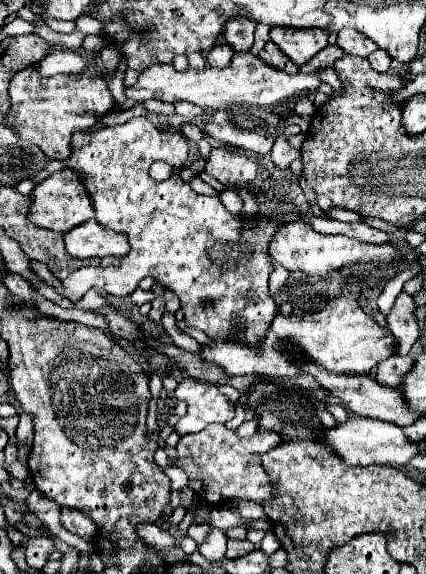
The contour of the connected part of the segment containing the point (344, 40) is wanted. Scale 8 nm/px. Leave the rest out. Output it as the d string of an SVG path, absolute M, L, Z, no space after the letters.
M349 29L337 33L337 47L341 47L349 55L359 55L359 57L369 57L371 51L377 49L377 45L369 37Z

